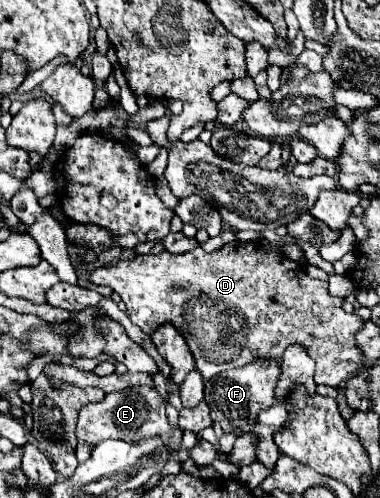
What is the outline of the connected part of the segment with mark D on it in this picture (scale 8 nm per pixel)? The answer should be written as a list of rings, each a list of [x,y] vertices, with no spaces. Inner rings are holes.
[[[234,240],[212,254],[204,252],[200,246],[186,254],[142,254],[132,260],[118,260],[116,264],[106,264],[92,270],[90,282],[94,282],[96,286],[110,286],[126,304],[130,320],[146,334],[152,334],[154,328],[162,326],[162,322],[166,320],[172,322],[186,338],[196,360],[196,368],[202,372],[204,380],[214,378],[214,374],[222,370],[244,366],[246,362],[250,362],[250,358],[256,356],[278,358],[290,344],[302,344],[308,356],[316,362],[316,384],[338,388],[342,386],[342,382],[346,382],[346,378],[352,378],[358,370],[362,370],[364,358],[362,352],[354,346],[354,334],[362,326],[362,318],[358,318],[356,314],[346,314],[342,310],[342,300],[330,296],[326,280],[308,276],[286,254],[264,248],[260,242]],[[232,332],[242,332],[240,344],[234,344],[230,340]]]

